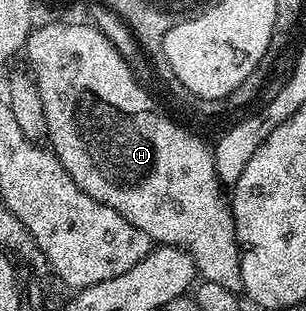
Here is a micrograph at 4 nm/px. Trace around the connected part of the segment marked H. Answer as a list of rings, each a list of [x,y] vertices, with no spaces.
[[[43,25],[40,29],[39,26],[32,28],[31,33],[27,36],[25,54],[27,53],[27,61],[31,64],[29,69],[35,78],[35,86],[39,88],[41,107],[45,107],[46,140],[49,142],[51,152],[57,155],[61,167],[65,167],[65,171],[69,171],[73,183],[77,183],[77,187],[81,187],[81,191],[85,191],[85,195],[97,199],[97,203],[101,203],[105,207],[113,207],[113,211],[117,211],[117,215],[121,215],[129,223],[133,223],[133,227],[145,231],[145,235],[149,235],[152,242],[159,245],[176,245],[178,249],[184,249],[195,260],[195,268],[202,280],[218,283],[220,287],[229,287],[229,291],[239,293],[243,284],[241,283],[239,240],[235,234],[235,216],[231,213],[225,193],[223,197],[225,186],[217,175],[212,146],[206,145],[197,134],[190,133],[185,126],[178,125],[173,118],[166,117],[159,110],[160,102],[156,98],[139,92],[138,86],[132,80],[136,70],[119,54],[118,47],[106,37],[107,33],[102,28],[95,25],[94,27],[91,25]]]

